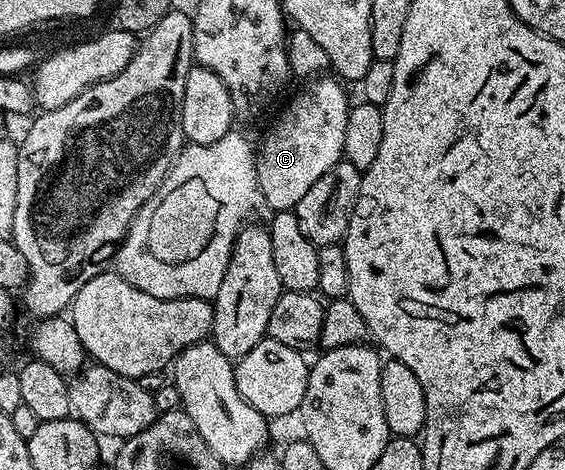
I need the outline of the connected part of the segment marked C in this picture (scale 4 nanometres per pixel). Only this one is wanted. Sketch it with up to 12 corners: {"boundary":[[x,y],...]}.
{"boundary":[[312,80],[257,145],[271,211],[343,157],[349,100]]}

